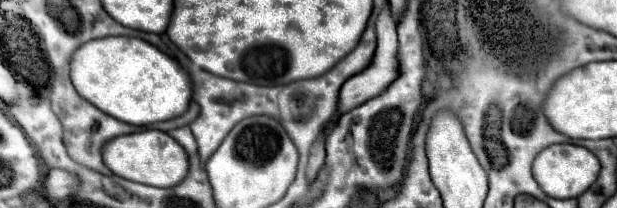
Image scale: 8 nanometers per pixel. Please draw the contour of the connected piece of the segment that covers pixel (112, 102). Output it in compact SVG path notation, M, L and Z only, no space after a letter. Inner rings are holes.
M107 36L79 46L69 66L75 90L101 112L133 126L149 126L175 116L189 108L191 80L187 72L153 44L141 38Z

